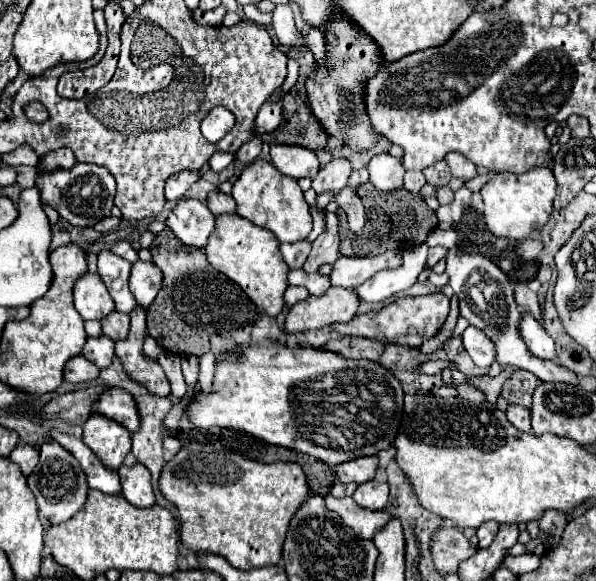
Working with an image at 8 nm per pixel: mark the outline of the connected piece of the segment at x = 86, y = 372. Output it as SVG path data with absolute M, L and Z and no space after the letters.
M76 356L76 358L70 358L66 362L66 368L64 368L64 380L66 382L74 382L74 384L80 384L80 382L90 382L90 380L96 380L100 368L92 362L88 362L84 356Z

